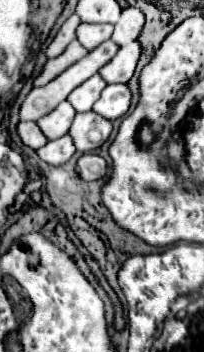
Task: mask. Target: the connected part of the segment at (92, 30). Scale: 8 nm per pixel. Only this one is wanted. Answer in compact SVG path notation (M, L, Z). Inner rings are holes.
M81 23L77 27L77 41L85 49L95 49L101 41L111 39L113 25L95 25L95 23Z

